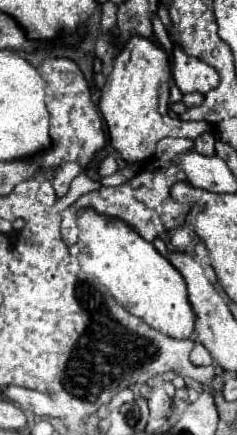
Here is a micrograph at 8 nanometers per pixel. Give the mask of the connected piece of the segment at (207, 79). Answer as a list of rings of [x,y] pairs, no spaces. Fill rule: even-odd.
[[[180,46],[174,48],[174,82],[180,86],[182,92],[202,92],[216,88],[220,84],[220,74],[216,68],[206,64],[200,58],[192,58],[184,54]]]

